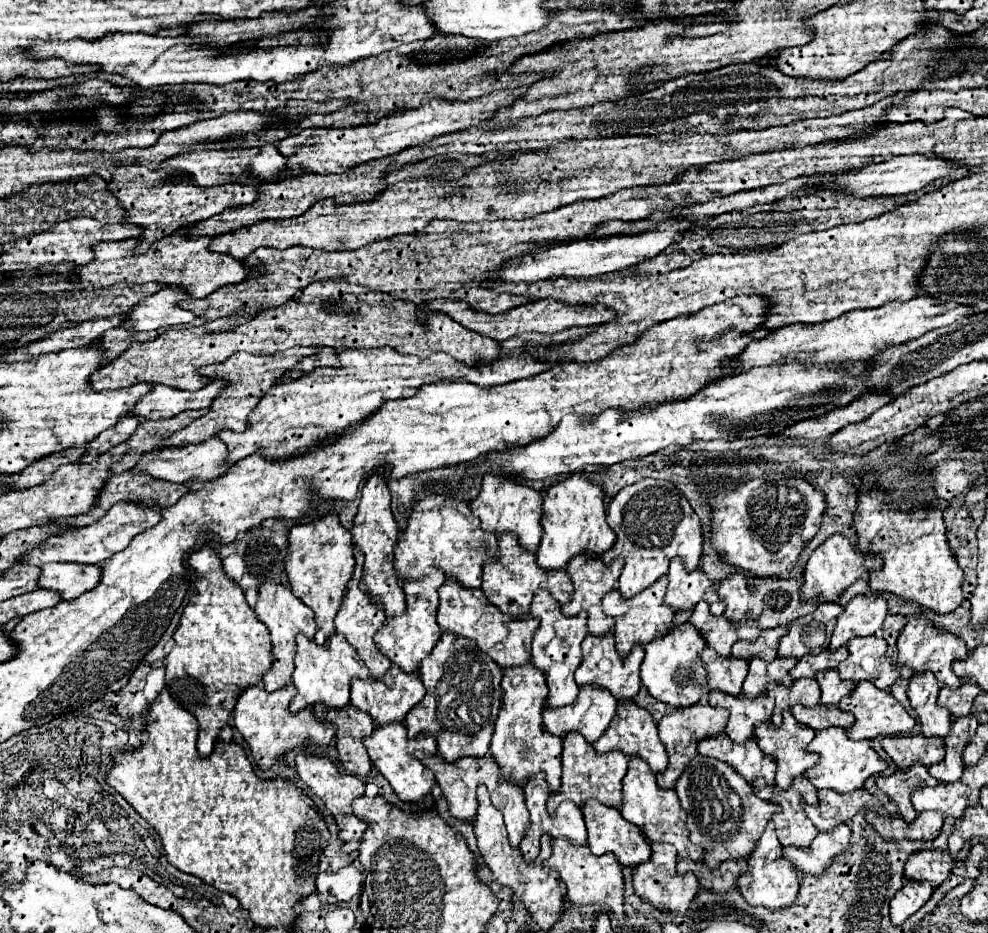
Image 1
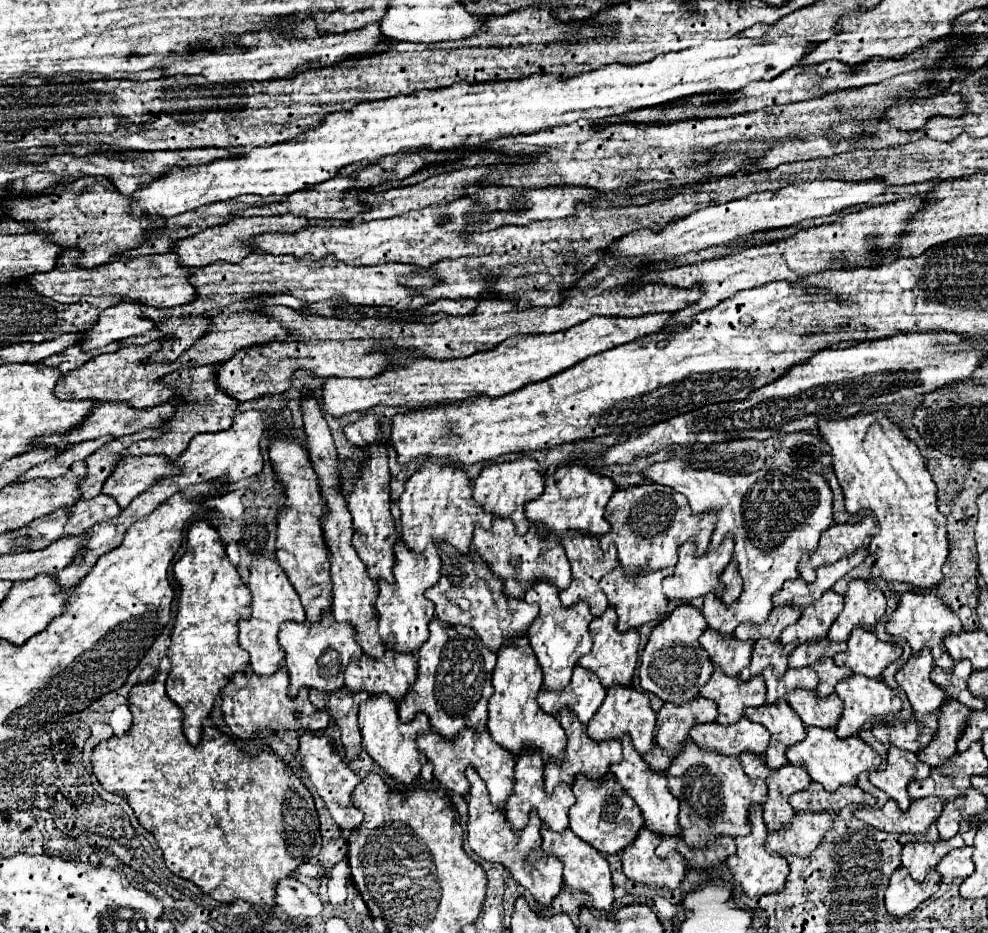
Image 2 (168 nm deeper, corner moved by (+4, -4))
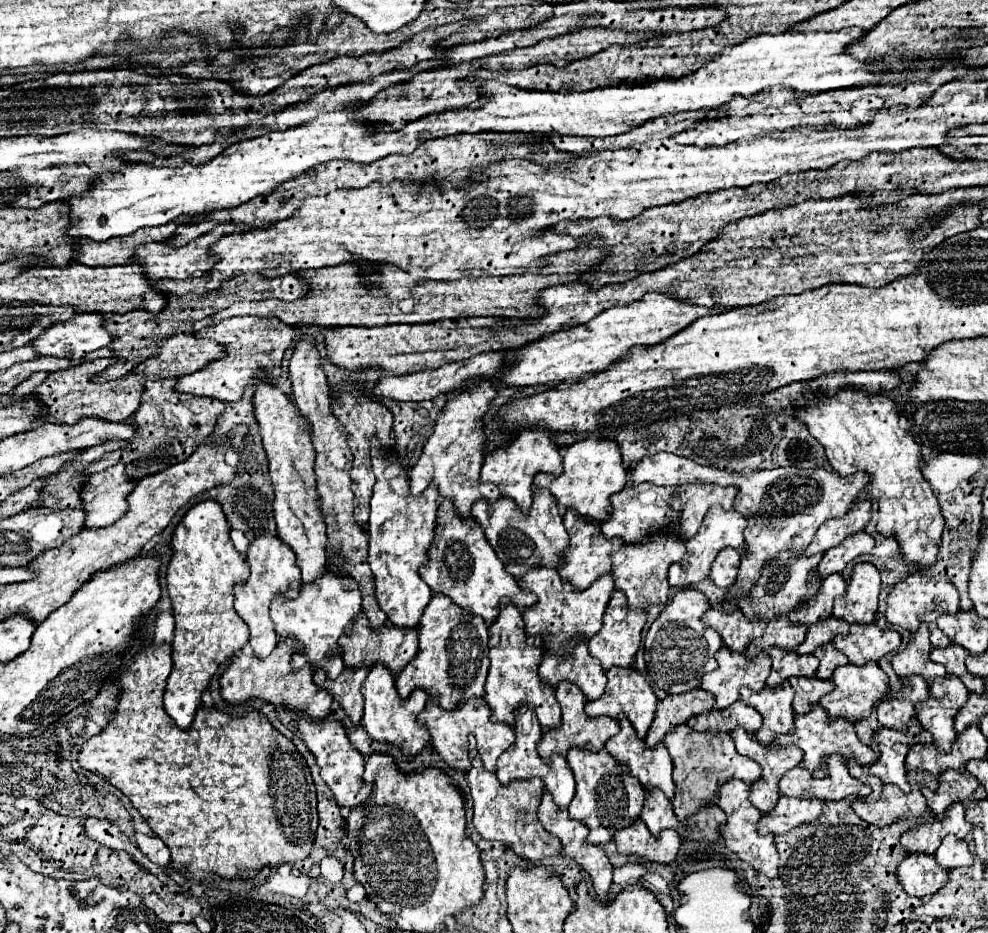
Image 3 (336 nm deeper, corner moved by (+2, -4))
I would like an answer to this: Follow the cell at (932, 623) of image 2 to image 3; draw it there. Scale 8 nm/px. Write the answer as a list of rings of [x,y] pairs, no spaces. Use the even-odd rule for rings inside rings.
[[[912,574],[906,580],[900,580],[892,586],[888,598],[886,598],[886,620],[890,624],[898,624],[910,632],[916,632],[920,622],[926,622],[930,628],[930,640],[932,646],[946,646],[950,640],[948,636],[936,626],[936,618],[942,616],[942,612],[958,612],[958,590],[956,586],[944,578],[944,576],[932,576],[932,574]]]

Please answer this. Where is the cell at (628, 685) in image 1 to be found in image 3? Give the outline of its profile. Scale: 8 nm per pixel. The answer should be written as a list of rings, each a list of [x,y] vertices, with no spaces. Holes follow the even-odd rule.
[[[616,590],[608,602],[608,608],[606,608],[606,614],[604,614],[604,624],[600,628],[598,634],[594,634],[590,640],[588,640],[588,650],[590,650],[590,656],[598,658],[602,668],[608,670],[612,666],[630,666],[632,664],[632,658],[634,654],[638,652],[640,648],[640,634],[642,634],[642,628],[646,624],[646,612],[642,610],[632,610],[628,606],[628,600],[624,596],[624,592]],[[612,614],[628,614],[624,620],[614,620]]]

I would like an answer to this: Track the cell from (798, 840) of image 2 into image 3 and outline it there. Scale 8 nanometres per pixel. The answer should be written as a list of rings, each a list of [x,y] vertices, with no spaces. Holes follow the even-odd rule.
[[[780,794],[774,810],[766,812],[758,820],[760,834],[784,834],[808,820],[816,820],[822,814],[822,800],[818,798],[790,798]]]

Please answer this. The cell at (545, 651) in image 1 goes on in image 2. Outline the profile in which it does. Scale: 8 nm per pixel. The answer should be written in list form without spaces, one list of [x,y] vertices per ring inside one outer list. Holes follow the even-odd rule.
[[[534,584],[524,594],[524,600],[528,604],[538,602],[538,606],[540,606],[538,618],[528,628],[528,640],[530,640],[530,646],[536,654],[536,658],[538,658],[538,664],[544,670],[544,688],[554,690],[554,692],[562,692],[570,684],[572,670],[574,670],[576,662],[592,650],[592,640],[588,636],[588,624],[594,618],[590,614],[590,608],[584,602],[574,604],[572,608],[564,608],[560,604],[558,592],[556,592],[556,588],[552,588],[552,584]]]

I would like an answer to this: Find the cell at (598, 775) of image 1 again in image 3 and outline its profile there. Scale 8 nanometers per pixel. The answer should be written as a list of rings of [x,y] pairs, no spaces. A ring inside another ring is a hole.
[[[566,680],[562,684],[558,684],[558,688],[556,688],[556,700],[560,702],[560,708],[562,708],[562,724],[558,728],[554,728],[554,730],[544,732],[542,738],[540,738],[540,742],[538,742],[538,754],[546,762],[550,762],[550,756],[556,754],[556,752],[562,754],[562,756],[566,756],[570,748],[600,750],[600,748],[604,748],[604,744],[606,744],[606,740],[610,736],[618,734],[620,726],[618,726],[618,722],[614,718],[608,718],[608,716],[596,716],[596,718],[586,716],[584,706],[582,706],[582,696],[584,694],[582,694],[582,690],[576,684],[566,682]]]

